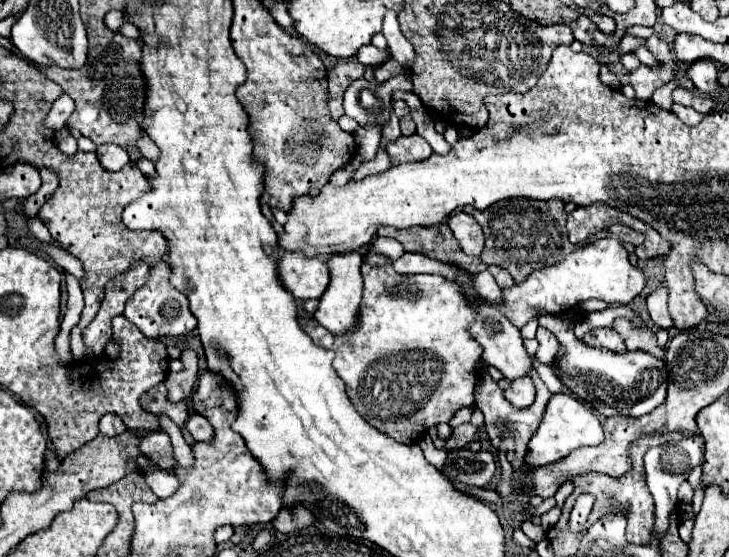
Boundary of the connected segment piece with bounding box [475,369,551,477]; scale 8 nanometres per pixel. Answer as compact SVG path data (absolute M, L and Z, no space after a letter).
M534 369L529 372L529 376L536 387L537 394L535 403L531 407L527 407L527 409L515 409L507 399L503 399L503 391L497 387L497 383L487 373L483 373L481 379L477 381L477 395L475 395L475 407L481 409L483 415L485 415L485 429L487 429L491 445L497 451L507 455L509 463L513 465L513 471L517 475L521 475L521 477L527 477L533 471L533 467L529 467L527 461L525 461L525 455L529 453L527 445L529 445L531 437L535 435L535 431L539 427L539 423L543 419L543 413L545 413L545 405L547 405L547 401L551 397L549 389L547 389L545 383Z

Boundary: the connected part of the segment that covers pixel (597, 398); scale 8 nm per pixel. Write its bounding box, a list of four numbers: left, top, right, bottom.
[539,315,667,417]

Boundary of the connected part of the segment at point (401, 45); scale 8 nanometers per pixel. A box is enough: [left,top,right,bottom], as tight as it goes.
[382,11,415,69]

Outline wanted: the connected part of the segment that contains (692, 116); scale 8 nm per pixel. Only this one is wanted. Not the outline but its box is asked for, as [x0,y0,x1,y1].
[671,103,705,125]

